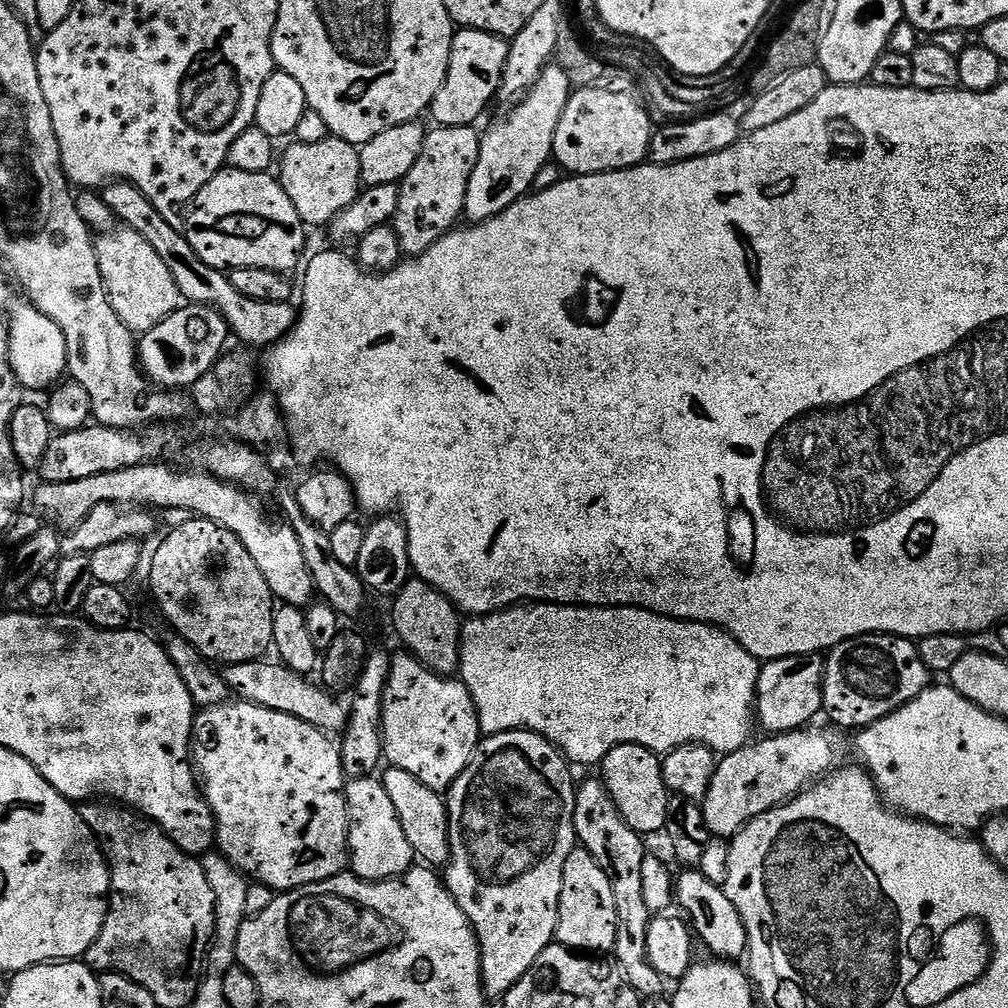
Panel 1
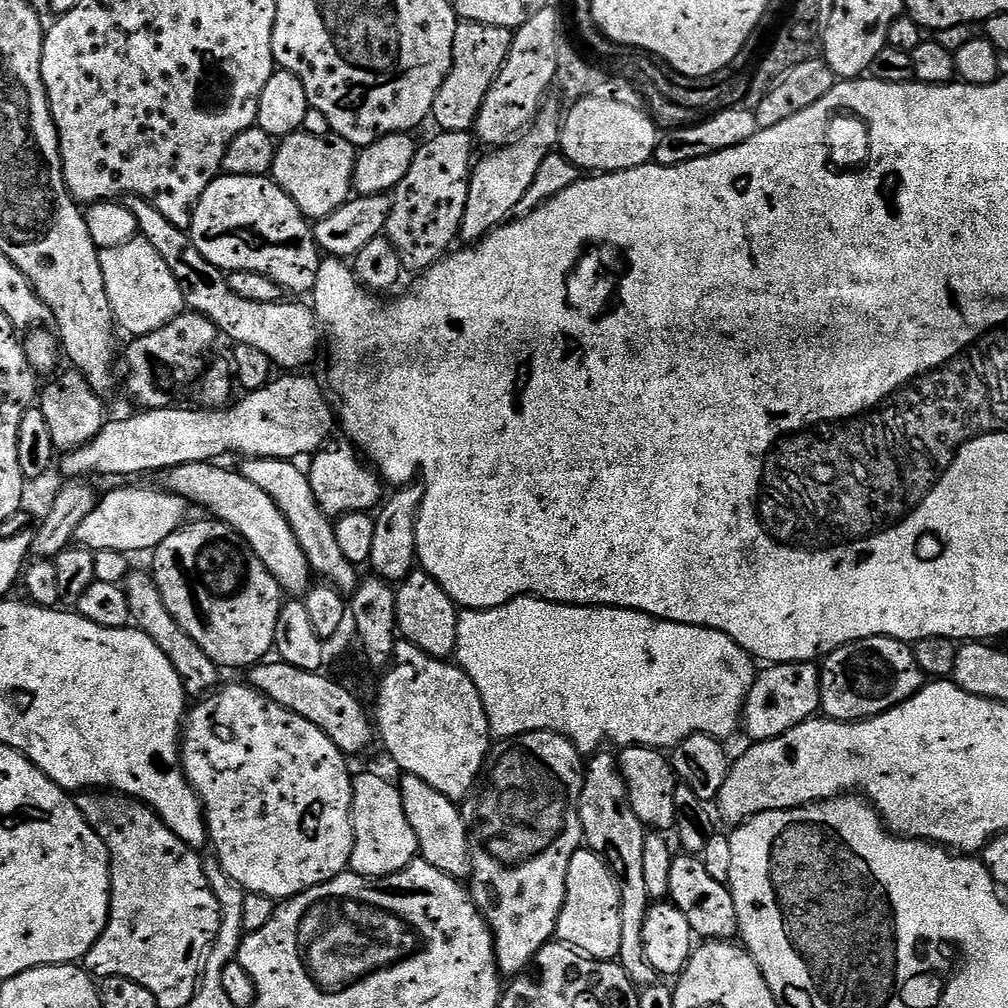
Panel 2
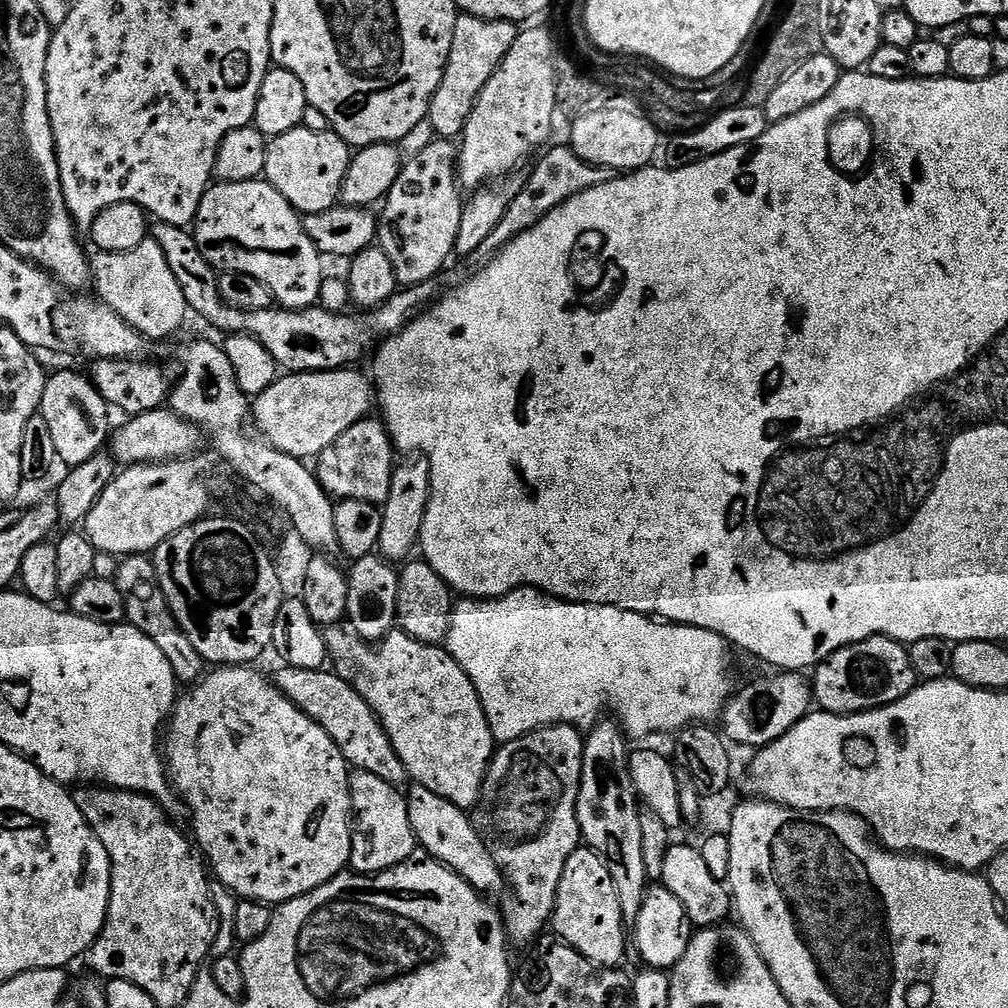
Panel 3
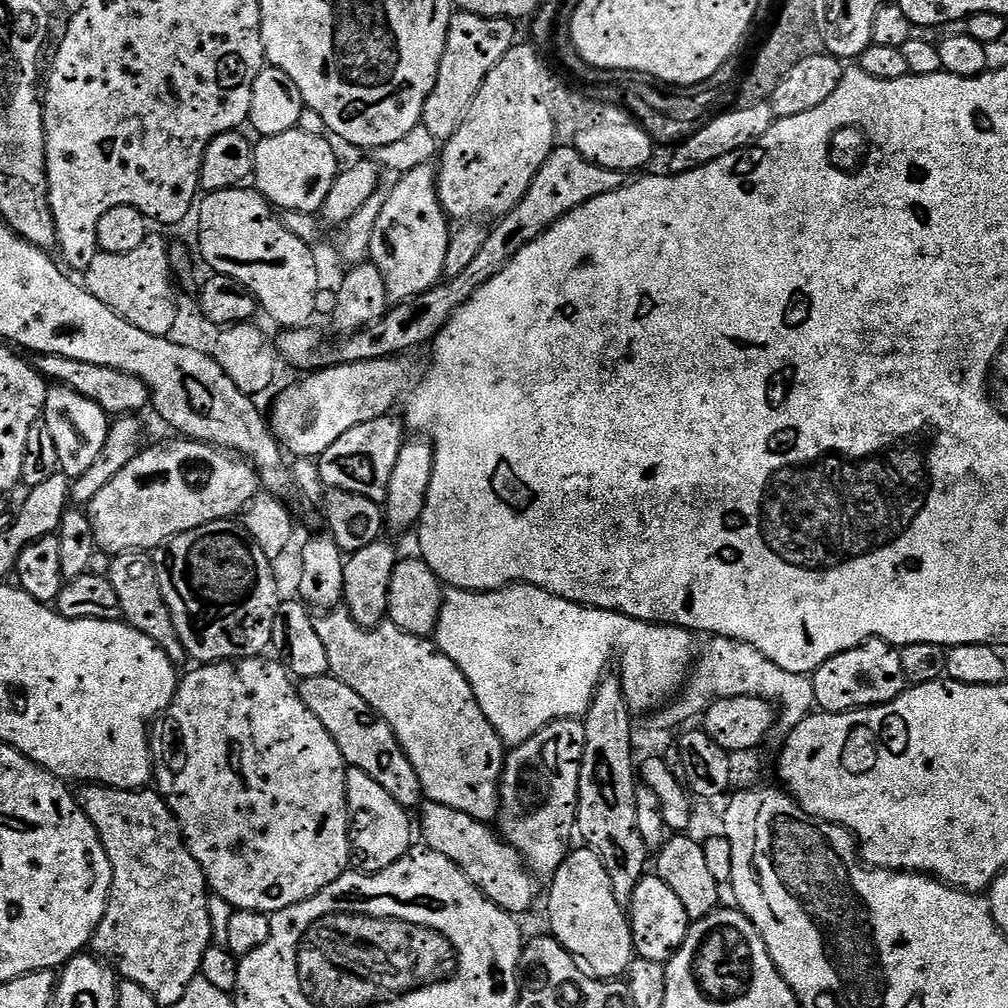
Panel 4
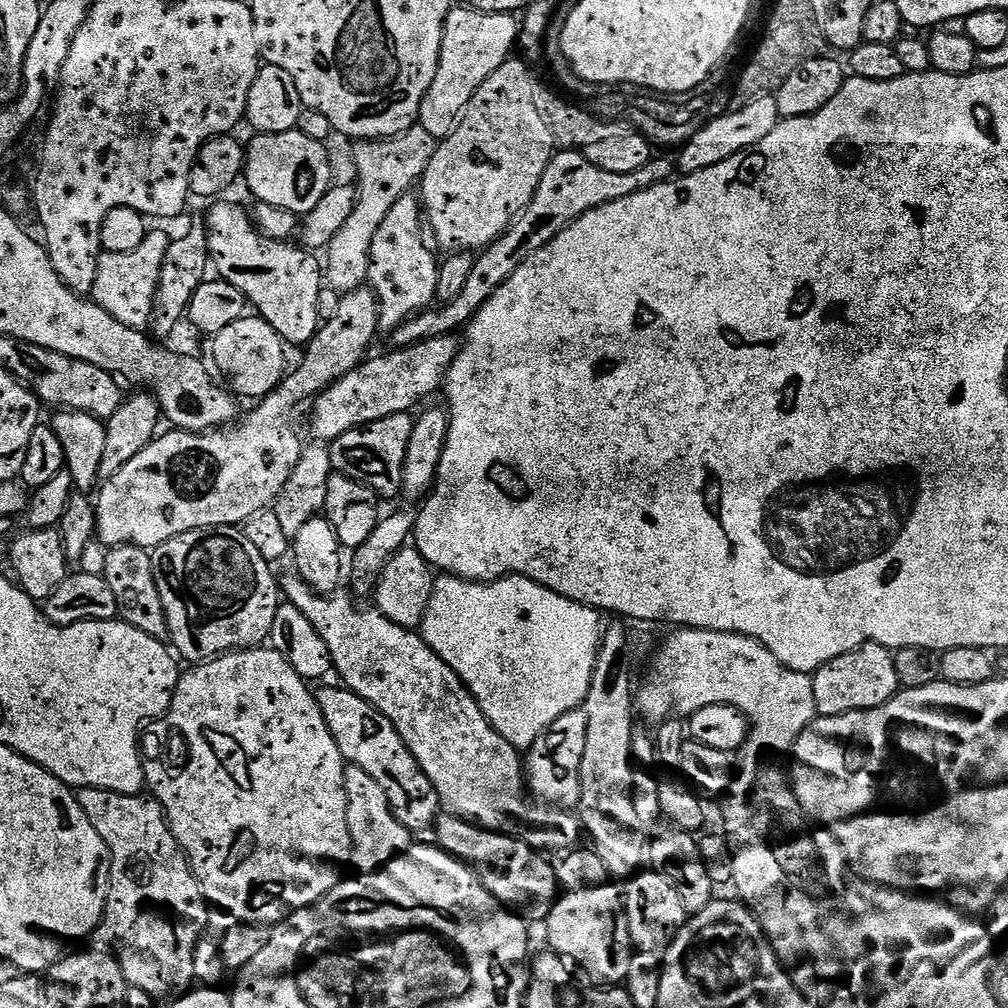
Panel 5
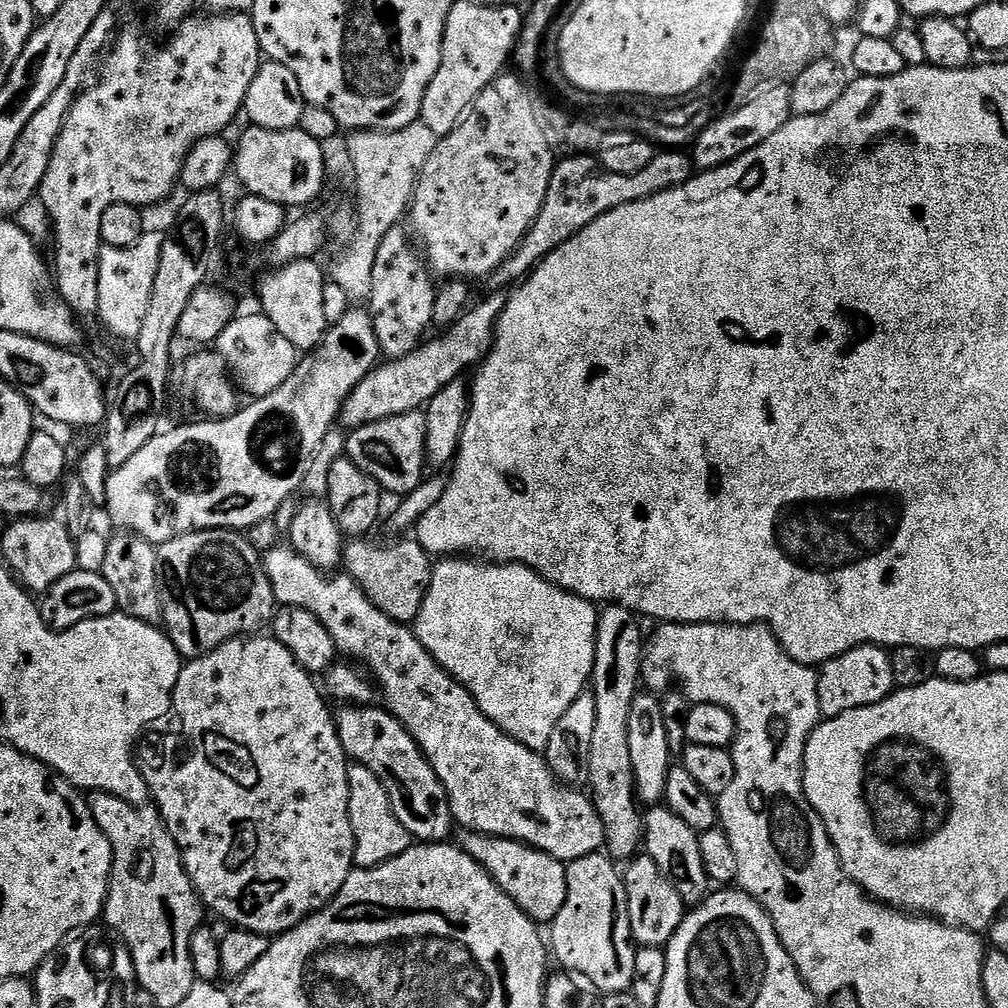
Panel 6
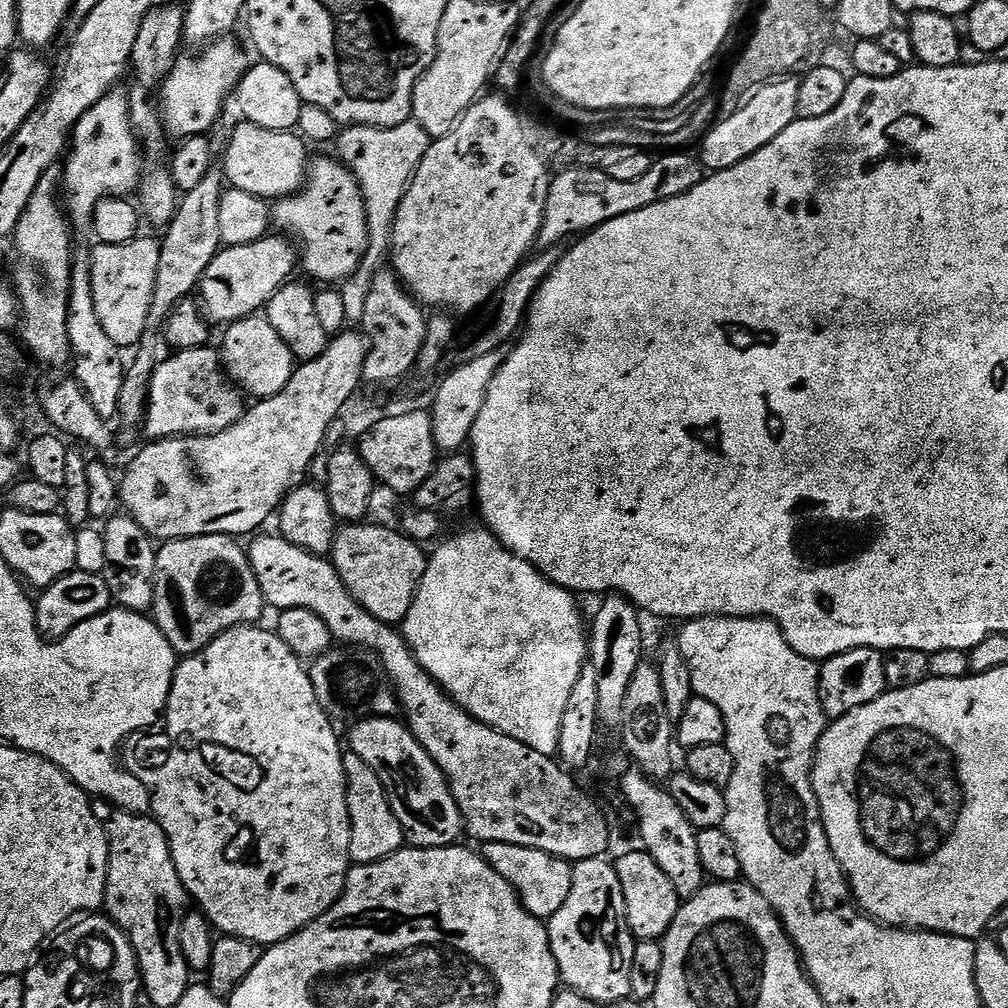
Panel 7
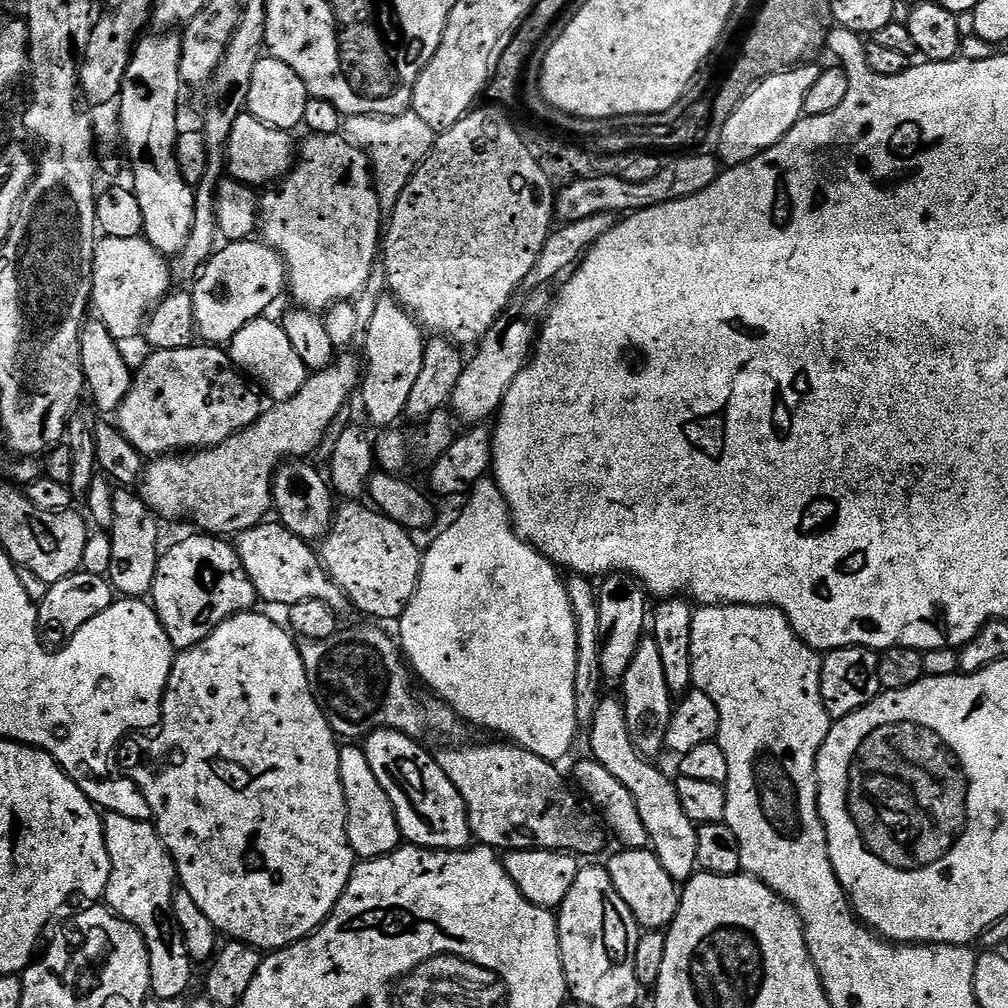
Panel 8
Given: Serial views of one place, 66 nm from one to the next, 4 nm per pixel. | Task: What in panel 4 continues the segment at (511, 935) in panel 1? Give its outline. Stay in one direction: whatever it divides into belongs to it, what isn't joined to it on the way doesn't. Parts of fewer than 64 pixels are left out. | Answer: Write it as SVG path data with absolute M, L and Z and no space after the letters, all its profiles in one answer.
M583 719L555 720L534 734L522 746L511 749L504 757L504 773L500 779L499 835L523 856L525 864L537 877L556 875L570 851L568 843L577 831L576 807L580 801L580 767L586 750L586 726Z

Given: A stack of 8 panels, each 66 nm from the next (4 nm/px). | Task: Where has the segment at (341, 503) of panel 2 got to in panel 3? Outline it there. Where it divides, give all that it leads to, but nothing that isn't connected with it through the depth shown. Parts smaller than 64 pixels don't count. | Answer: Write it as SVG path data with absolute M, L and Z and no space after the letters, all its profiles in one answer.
M365 418L350 426L346 434L339 436L334 443L326 446L314 464L316 477L329 496L337 501L357 500L383 506L390 494L394 463L394 445L388 437L388 429L379 419Z

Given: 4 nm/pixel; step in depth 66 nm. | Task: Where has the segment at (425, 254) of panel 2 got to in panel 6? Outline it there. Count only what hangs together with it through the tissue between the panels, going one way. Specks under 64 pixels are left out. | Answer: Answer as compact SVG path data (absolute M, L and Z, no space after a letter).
M397 226L386 234L386 238L382 238L378 258L374 258L372 293L366 301L366 311L374 322L381 357L389 361L400 360L420 347L425 339L424 331L433 327L434 298L438 291L437 281L423 255L410 239L409 233L405 232L403 227Z

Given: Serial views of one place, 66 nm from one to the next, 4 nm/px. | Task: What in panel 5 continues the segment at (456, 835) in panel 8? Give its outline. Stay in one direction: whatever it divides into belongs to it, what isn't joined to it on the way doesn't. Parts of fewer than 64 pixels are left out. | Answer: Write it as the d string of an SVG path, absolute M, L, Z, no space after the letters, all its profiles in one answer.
M326 686L317 691L317 700L327 726L338 742L339 752L348 764L359 766L370 774L385 791L387 800L395 811L395 817L407 829L419 832L431 829L442 810L433 783L410 754L397 728L376 707L370 706L360 696L343 686Z

